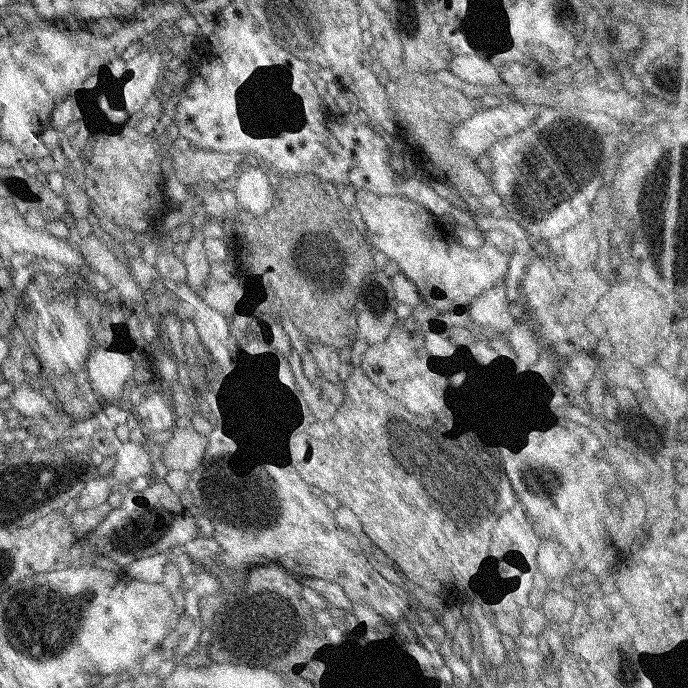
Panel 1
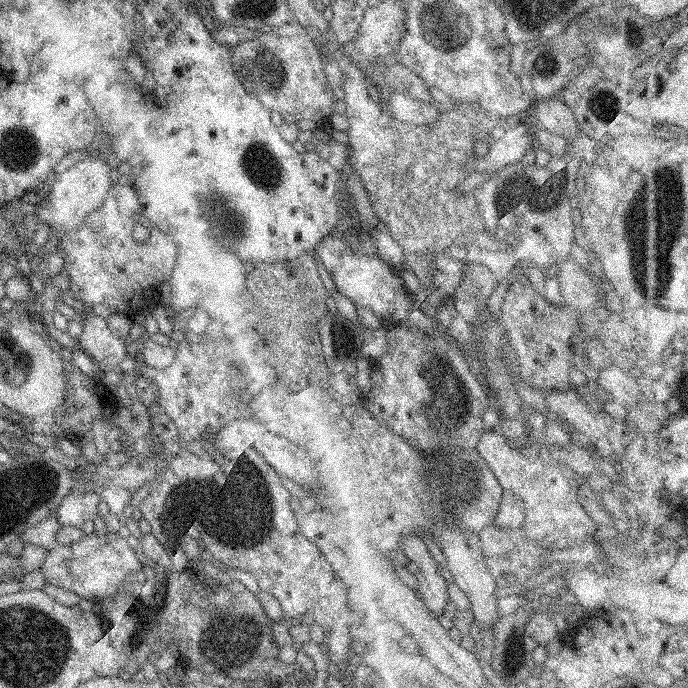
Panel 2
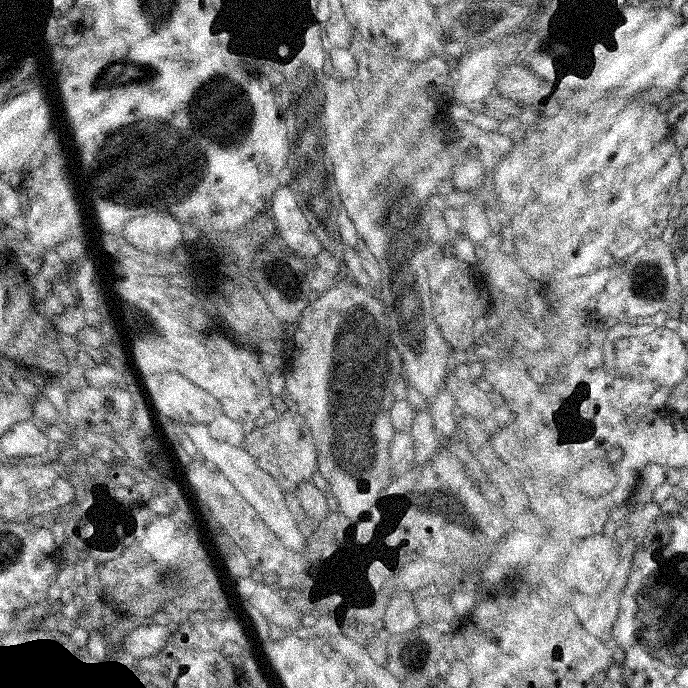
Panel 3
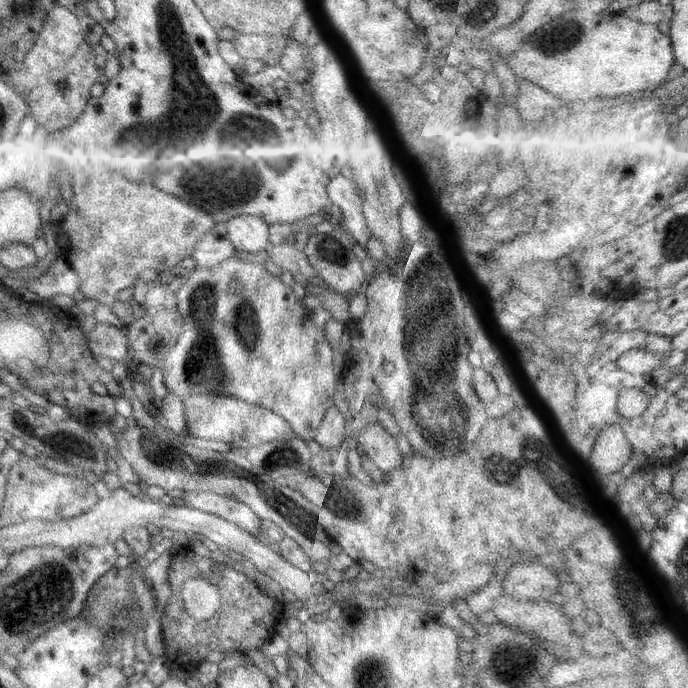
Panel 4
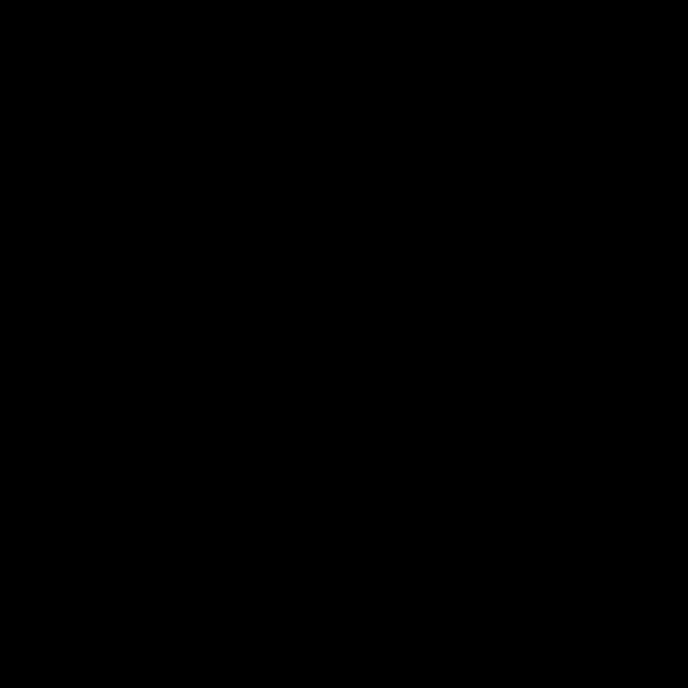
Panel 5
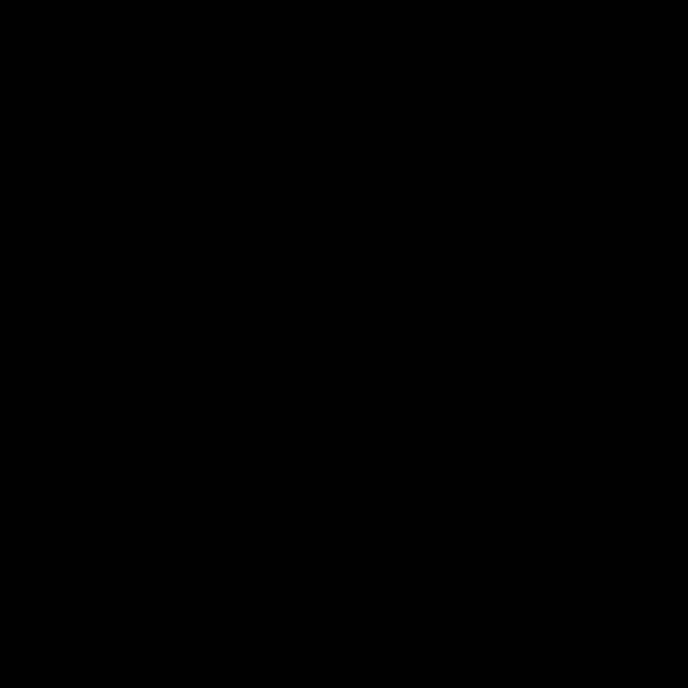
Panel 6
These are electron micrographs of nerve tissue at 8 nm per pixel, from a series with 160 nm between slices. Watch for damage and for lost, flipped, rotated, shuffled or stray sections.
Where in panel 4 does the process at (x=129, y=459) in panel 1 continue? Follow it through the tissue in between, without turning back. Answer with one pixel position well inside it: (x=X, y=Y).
(x=30, y=492)

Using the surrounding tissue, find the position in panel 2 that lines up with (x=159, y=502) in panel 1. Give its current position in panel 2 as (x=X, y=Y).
(x=117, y=528)

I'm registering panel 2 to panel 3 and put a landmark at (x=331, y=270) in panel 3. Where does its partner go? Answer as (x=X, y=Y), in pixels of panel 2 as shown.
(x=385, y=322)

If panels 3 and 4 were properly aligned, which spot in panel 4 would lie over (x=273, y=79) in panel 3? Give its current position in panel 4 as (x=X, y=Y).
(x=284, y=105)

